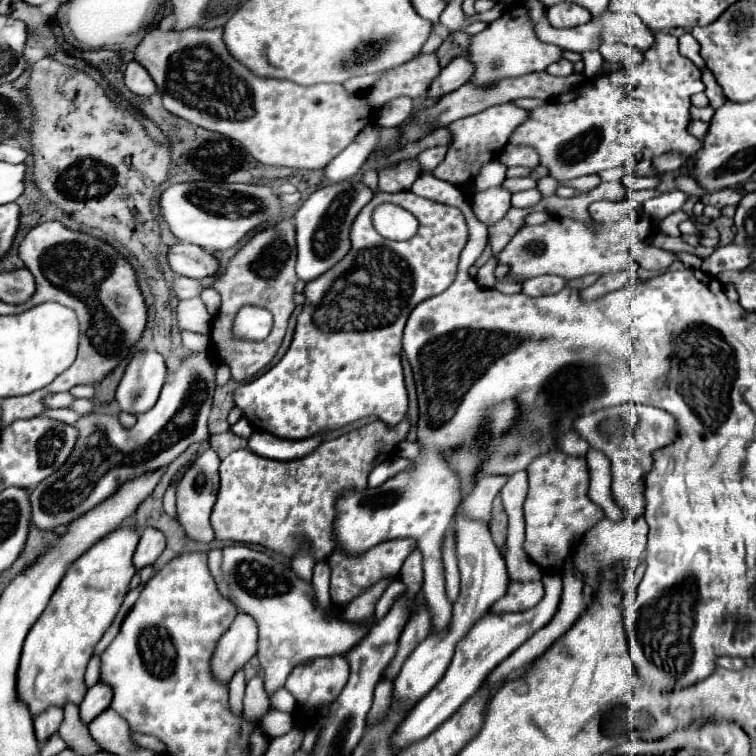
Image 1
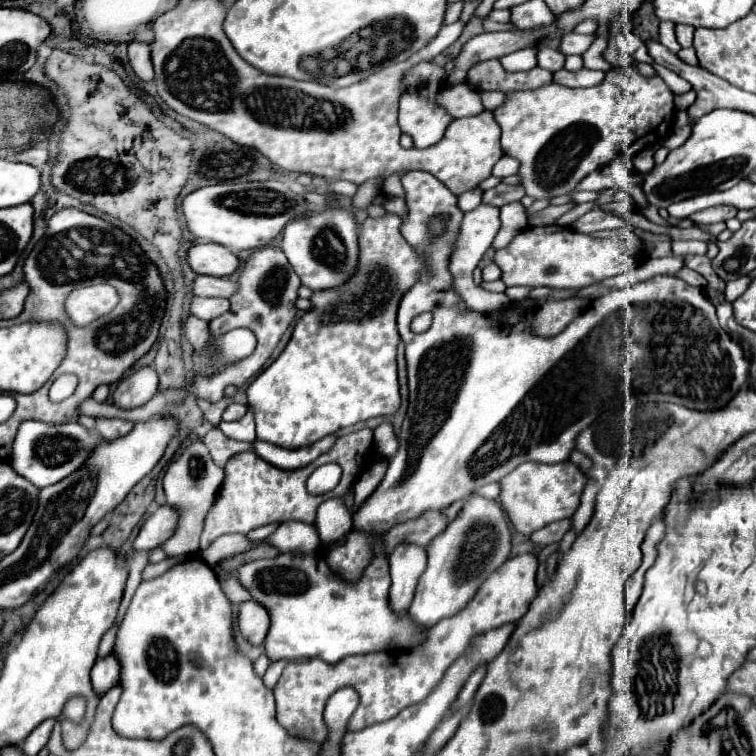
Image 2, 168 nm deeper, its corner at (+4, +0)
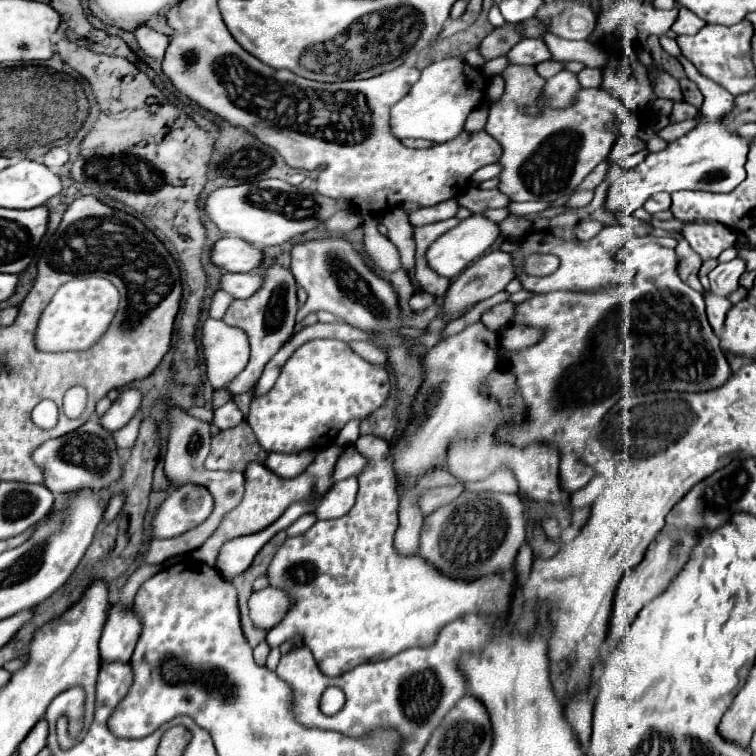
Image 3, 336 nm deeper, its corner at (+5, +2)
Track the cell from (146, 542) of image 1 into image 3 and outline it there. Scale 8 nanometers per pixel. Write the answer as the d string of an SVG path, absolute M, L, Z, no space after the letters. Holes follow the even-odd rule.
M184 484L176 488L158 508L152 534L156 538L172 538L202 524L214 508L212 494L204 486Z

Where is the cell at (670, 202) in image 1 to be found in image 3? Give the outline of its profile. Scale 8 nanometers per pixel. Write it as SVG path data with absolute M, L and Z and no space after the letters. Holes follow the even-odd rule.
M662 35L660 44L668 54L678 58L684 64L688 78L692 82L696 82L696 86L700 88L700 92L704 96L704 104L700 108L700 112L704 114L704 120L692 132L668 142L668 146L664 150L650 152L640 166L636 166L632 170L624 170L624 174L608 188L608 196L604 202L606 212L614 212L614 214L622 212L626 216L632 216L656 192L676 192L676 190L732 192L746 176L744 162L746 162L746 154L748 154L748 140L736 136L730 128L720 124L720 118L732 110L734 98L720 84L702 76L682 56L675 39Z

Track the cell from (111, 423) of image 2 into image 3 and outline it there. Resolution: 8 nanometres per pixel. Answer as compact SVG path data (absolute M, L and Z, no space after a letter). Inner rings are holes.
M134 416L124 428L120 428L118 432L114 432L114 440L118 448L132 448L134 442L136 442L136 436L138 436L138 428L140 428L140 416Z

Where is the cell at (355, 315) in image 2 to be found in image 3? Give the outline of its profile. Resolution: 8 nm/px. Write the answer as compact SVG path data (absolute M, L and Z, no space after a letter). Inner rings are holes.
M310 340L306 344L302 344L292 356L290 360L284 364L274 388L264 394L258 396L250 402L250 414L246 418L246 422L250 424L250 428L254 430L260 446L266 452L282 452L282 454L292 454L292 452L302 452L306 448L326 448L330 444L334 444L338 432L344 428L344 424L352 418L366 418L368 414L372 414L376 408L380 408L384 404L384 400L388 398L390 392L390 378L388 378L388 370L384 366L374 366L366 360L362 360L360 356L356 356L350 346L346 342L340 340Z

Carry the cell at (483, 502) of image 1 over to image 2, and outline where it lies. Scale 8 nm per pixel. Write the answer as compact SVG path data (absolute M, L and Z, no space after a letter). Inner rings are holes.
M479 494L469 496L457 518L427 546L429 564L419 580L415 600L409 608L411 620L427 632L439 620L463 610L477 594L481 582L507 560L509 550L511 532L501 506Z

